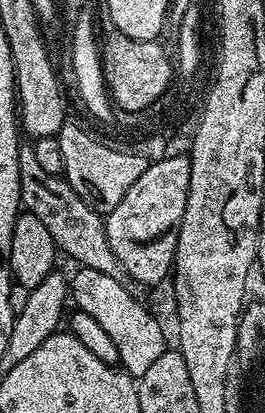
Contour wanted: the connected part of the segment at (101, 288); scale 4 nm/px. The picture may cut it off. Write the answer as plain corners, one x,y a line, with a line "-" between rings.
77,268
70,279
70,297
77,310
88,313
107,332
119,351
119,364
133,378
139,379
154,365
164,351
168,349
166,335
157,319
124,287
121,280
113,279
108,274
99,273
98,270

